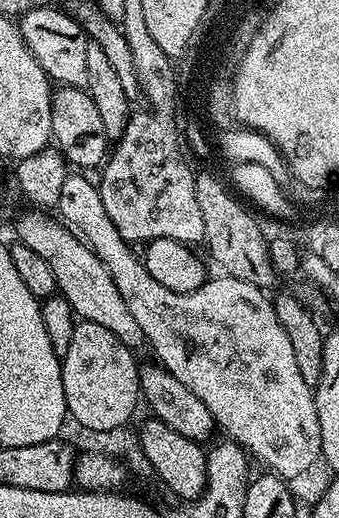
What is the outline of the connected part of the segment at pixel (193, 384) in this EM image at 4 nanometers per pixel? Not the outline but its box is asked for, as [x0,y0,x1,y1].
[56,172,322,480]

